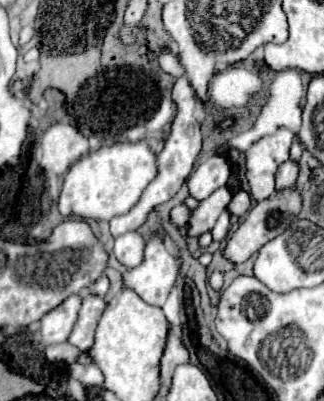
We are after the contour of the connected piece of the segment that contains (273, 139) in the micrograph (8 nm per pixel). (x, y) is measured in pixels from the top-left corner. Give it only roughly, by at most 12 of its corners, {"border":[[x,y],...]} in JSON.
{"border":[[279,128],[245,150],[255,200],[275,194],[275,172],[289,158],[293,134]]}

